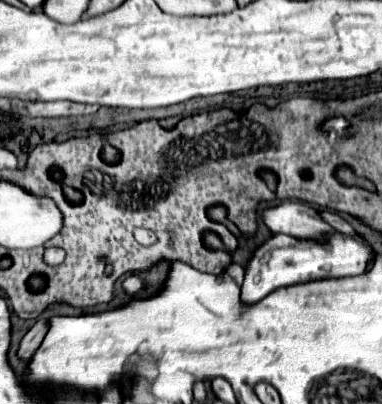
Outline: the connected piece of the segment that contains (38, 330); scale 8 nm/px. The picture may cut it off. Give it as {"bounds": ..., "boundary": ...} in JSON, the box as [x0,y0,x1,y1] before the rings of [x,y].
{"bounds":[18,320,48,364],"boundary":[[[38,320],[38,322],[28,330],[28,334],[22,338],[20,348],[18,348],[18,358],[20,358],[24,364],[30,364],[32,356],[36,354],[38,346],[40,346],[42,340],[44,340],[46,330],[48,330],[46,322],[44,322],[44,320]]]}

